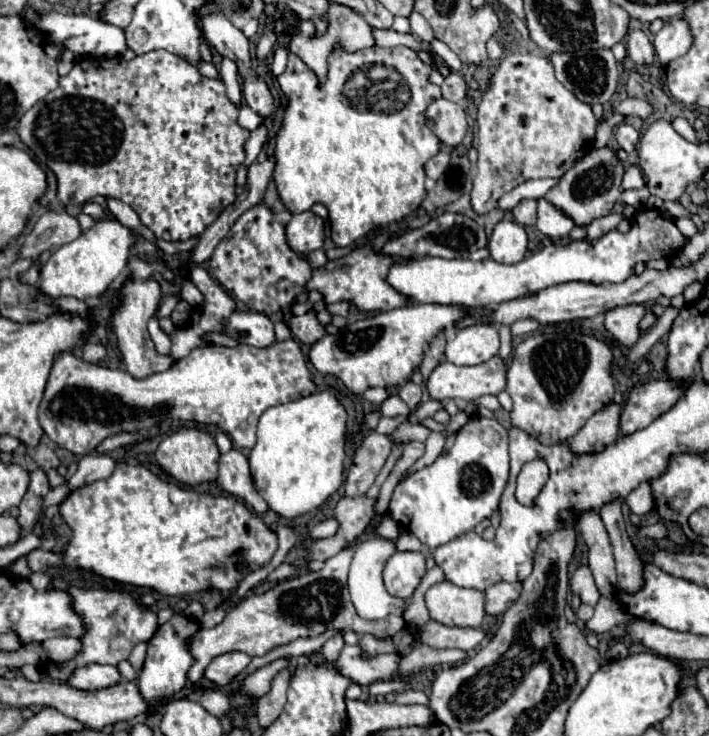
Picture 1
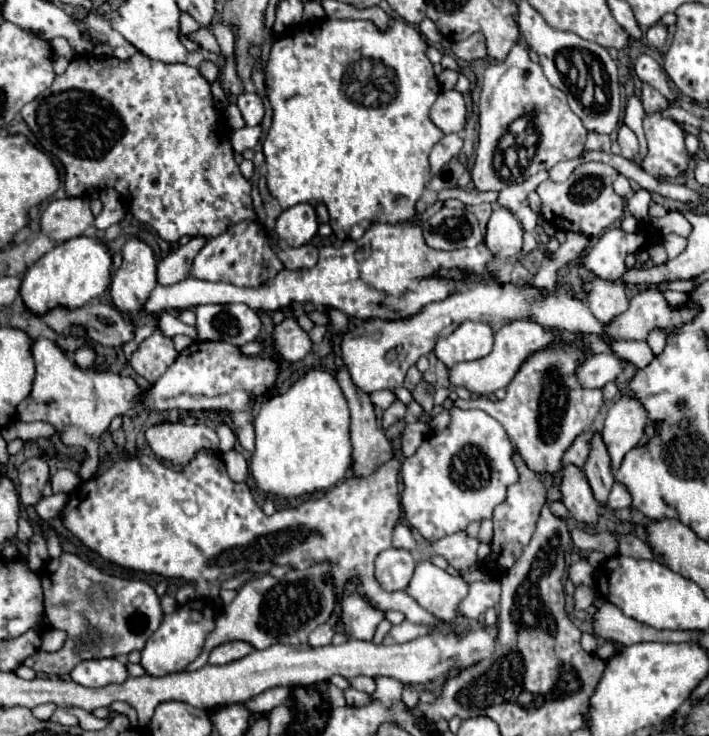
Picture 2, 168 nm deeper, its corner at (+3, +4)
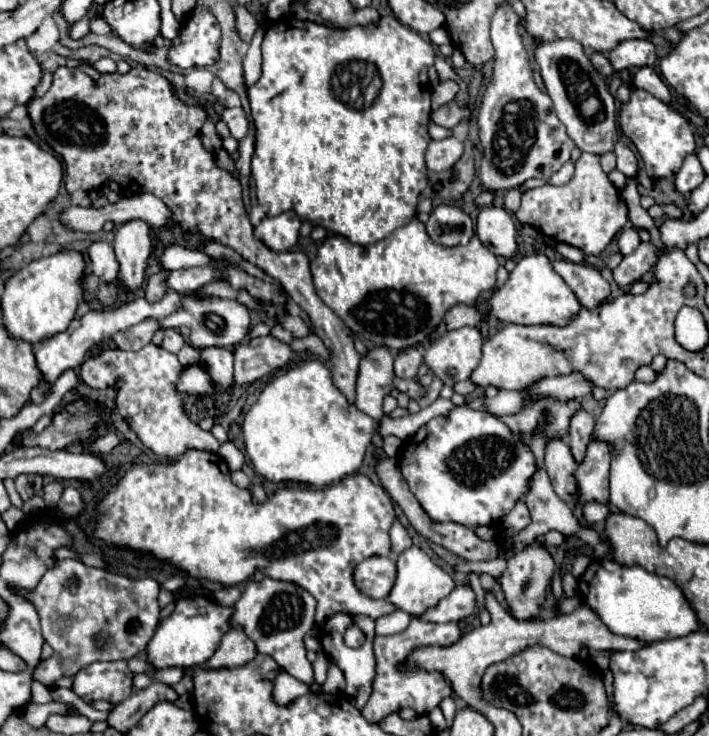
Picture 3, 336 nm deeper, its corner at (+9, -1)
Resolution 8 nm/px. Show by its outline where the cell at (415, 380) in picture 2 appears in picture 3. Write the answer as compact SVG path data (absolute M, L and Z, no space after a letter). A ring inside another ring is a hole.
M410 347L400 353L394 353L394 373L404 379L414 379L422 363L422 349Z

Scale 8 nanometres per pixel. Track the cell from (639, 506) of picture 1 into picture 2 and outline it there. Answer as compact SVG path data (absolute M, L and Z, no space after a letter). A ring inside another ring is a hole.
M616 482L612 486L610 498L608 498L608 508L620 510L620 508L630 508L630 506L632 506L632 494L630 494L630 490L624 484Z

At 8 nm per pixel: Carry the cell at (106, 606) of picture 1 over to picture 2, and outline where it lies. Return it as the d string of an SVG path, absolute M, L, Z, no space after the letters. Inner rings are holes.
M62 554L58 562L44 568L46 618L52 628L68 632L66 644L58 652L38 652L24 660L36 672L66 676L78 662L92 658L112 658L142 650L146 640L158 630L162 620L160 600L152 586L140 580L124 580L102 574L76 554ZM56 566L56 568L54 568Z

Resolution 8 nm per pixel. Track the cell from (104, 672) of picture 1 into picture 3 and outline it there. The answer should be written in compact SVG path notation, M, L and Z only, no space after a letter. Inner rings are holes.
M126 661L92 663L74 675L74 693L86 703L106 699L112 705L124 701L132 693L132 673Z

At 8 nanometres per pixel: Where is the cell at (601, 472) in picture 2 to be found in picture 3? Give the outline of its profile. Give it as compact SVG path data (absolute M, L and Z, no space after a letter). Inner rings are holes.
M578 409L572 419L570 419L570 427L568 427L568 443L572 449L572 455L576 461L584 459L584 451L588 447L588 443L592 441L592 427L594 427L594 417L586 411L586 409Z

